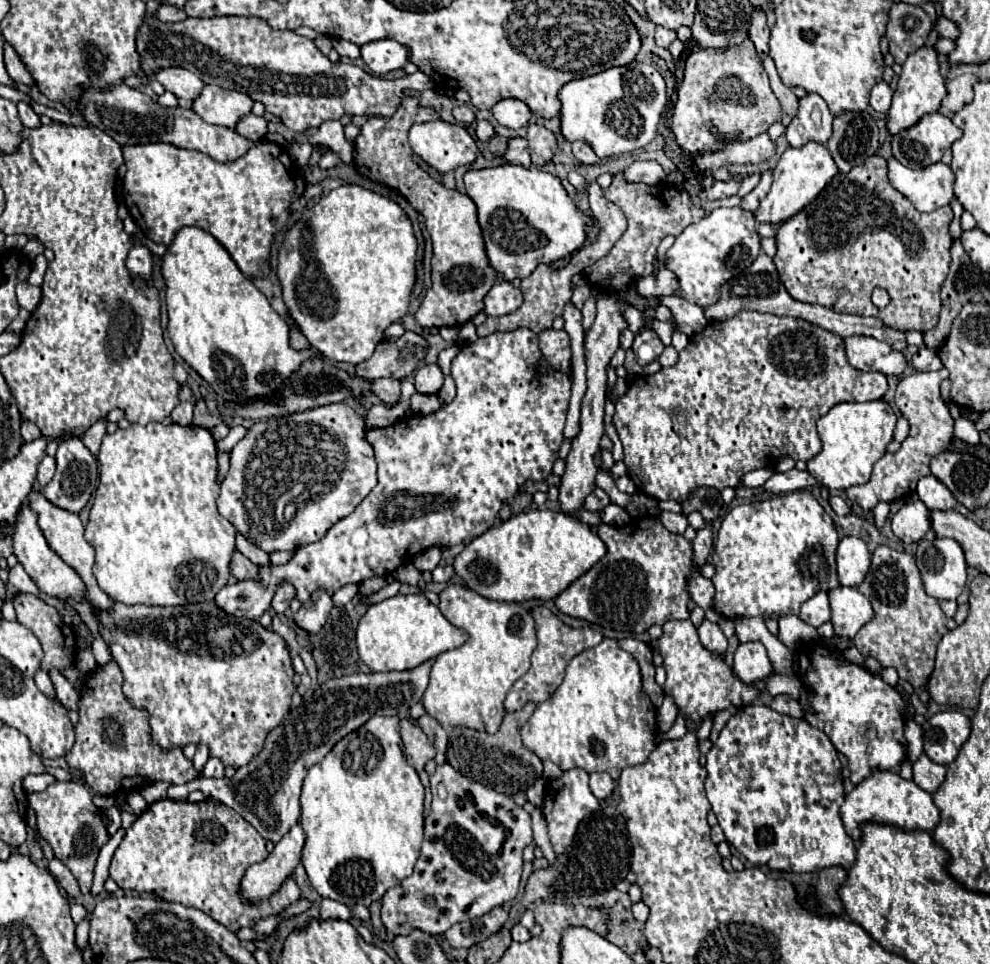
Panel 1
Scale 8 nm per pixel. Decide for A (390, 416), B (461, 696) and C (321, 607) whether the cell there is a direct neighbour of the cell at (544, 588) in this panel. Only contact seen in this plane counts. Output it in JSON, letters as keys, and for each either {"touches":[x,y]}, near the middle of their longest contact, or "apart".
{"A":"apart","B":{"touches":[486,596]},"C":"apart"}

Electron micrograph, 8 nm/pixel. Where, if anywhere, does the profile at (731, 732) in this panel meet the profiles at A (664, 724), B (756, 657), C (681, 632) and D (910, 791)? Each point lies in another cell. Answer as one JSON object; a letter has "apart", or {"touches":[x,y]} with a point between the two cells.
{"A":"apart","B":"apart","C":{"touches":[747,704]},"D":{"touches":[843,822]}}

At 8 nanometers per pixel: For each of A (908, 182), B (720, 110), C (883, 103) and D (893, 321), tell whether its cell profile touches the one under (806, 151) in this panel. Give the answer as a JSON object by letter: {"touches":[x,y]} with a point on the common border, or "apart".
{"A":"apart","B":"apart","C":"apart","D":{"touches":[810,201]}}

